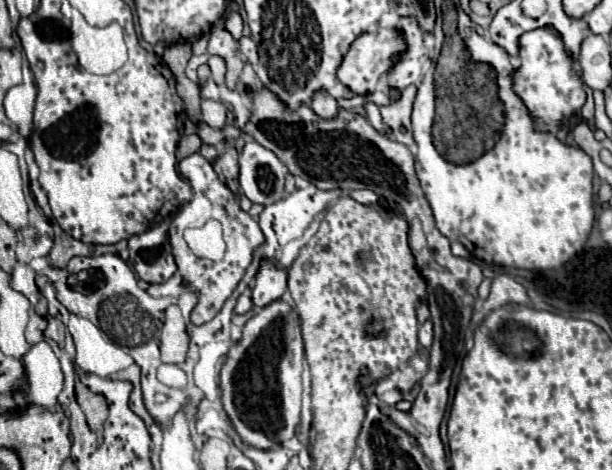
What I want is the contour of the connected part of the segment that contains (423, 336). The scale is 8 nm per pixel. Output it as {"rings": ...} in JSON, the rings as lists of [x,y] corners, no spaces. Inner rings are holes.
{"rings":[[[426,320],[420,330],[418,330],[418,342],[424,346],[424,348],[430,348],[432,346],[432,320]]]}

